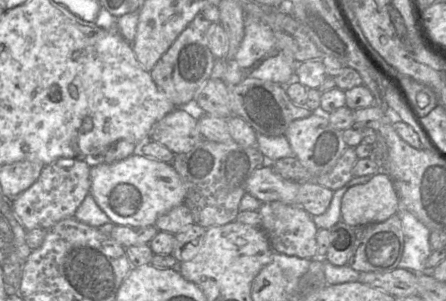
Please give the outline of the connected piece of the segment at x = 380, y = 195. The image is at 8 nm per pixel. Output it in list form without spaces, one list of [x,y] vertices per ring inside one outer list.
[[[384,171],[364,184],[352,186],[341,202],[341,219],[353,227],[383,222],[399,210],[393,182]]]

